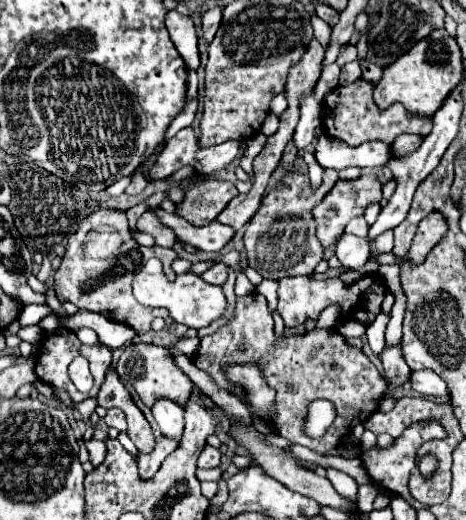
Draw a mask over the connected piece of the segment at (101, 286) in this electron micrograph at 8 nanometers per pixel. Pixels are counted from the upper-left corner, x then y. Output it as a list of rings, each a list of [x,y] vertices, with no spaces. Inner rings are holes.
[[[98,209],[86,215],[76,233],[70,235],[66,253],[62,259],[60,269],[54,273],[54,291],[60,301],[70,301],[80,309],[92,309],[96,313],[104,313],[106,317],[128,323],[130,327],[140,329],[140,333],[152,331],[152,321],[156,317],[168,319],[168,311],[152,309],[140,305],[132,295],[132,281],[140,267],[150,259],[158,257],[164,265],[164,273],[174,279],[176,273],[172,271],[172,261],[176,259],[174,249],[166,247],[140,247],[130,237],[130,227],[124,225],[120,209]]]

